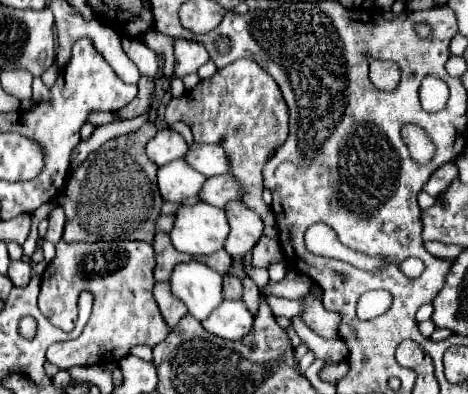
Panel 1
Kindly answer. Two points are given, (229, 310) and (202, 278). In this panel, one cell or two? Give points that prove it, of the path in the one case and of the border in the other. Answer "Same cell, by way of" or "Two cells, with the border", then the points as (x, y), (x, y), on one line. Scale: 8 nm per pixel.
Two cells, with the border (201, 322), (204, 322), (225, 300)

